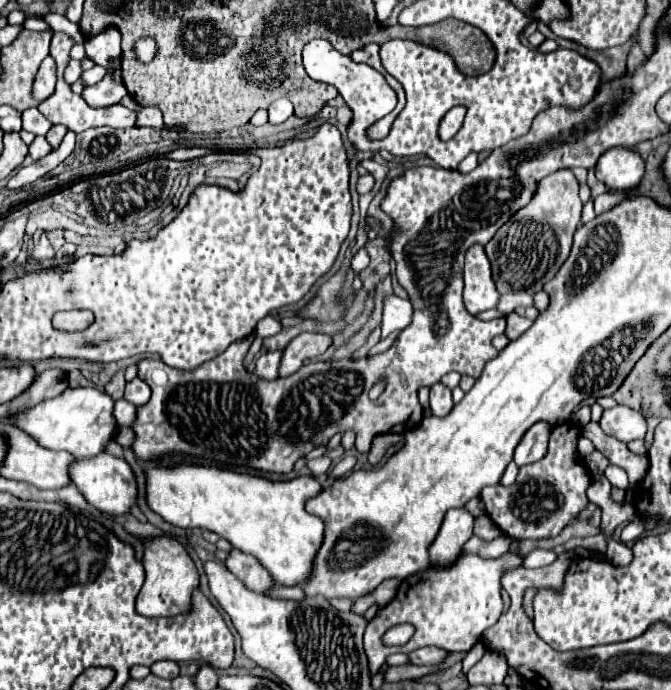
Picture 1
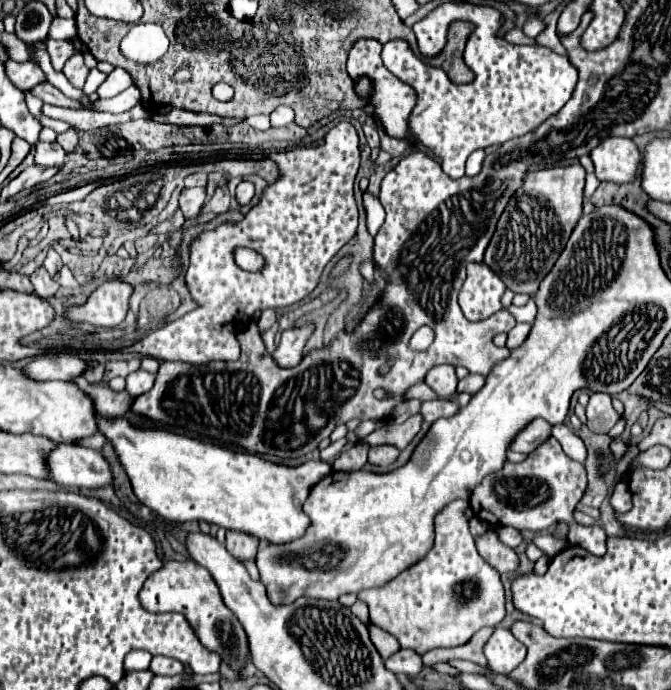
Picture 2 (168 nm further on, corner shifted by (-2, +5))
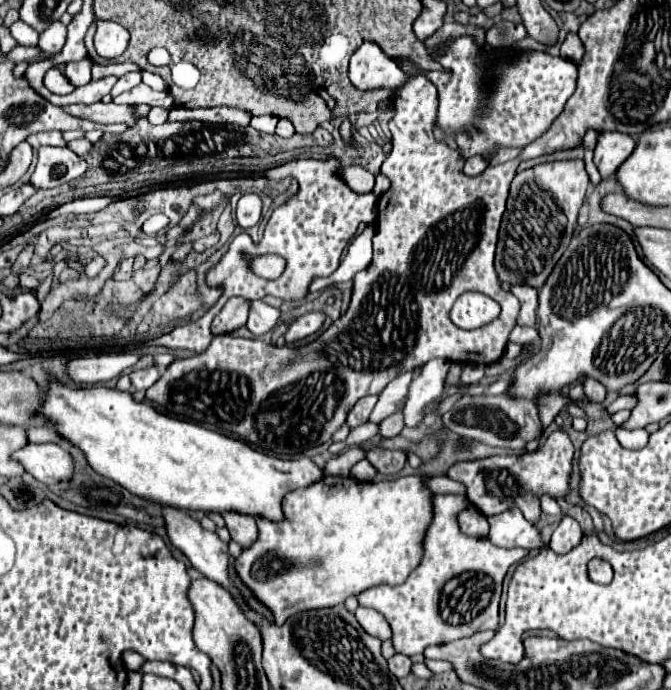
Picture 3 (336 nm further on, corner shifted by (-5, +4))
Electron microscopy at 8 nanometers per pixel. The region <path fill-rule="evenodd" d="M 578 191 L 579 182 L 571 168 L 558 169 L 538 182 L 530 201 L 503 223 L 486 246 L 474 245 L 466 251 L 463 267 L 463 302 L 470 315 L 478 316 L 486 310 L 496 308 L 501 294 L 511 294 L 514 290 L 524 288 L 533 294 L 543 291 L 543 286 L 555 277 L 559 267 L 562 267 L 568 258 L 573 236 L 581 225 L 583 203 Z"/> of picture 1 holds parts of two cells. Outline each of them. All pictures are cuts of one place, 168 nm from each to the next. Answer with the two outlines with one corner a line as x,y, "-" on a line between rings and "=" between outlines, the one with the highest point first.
571,168
558,169
542,178
530,201
515,211
486,243
484,252
490,261
493,281
500,294
511,294
524,288
536,294
543,291
543,286
555,277
568,258
573,236
581,225
583,203
578,191
579,182
=
474,245
466,251
463,267
463,302
466,311
478,316
498,305
501,294
492,277
492,268
483,245

